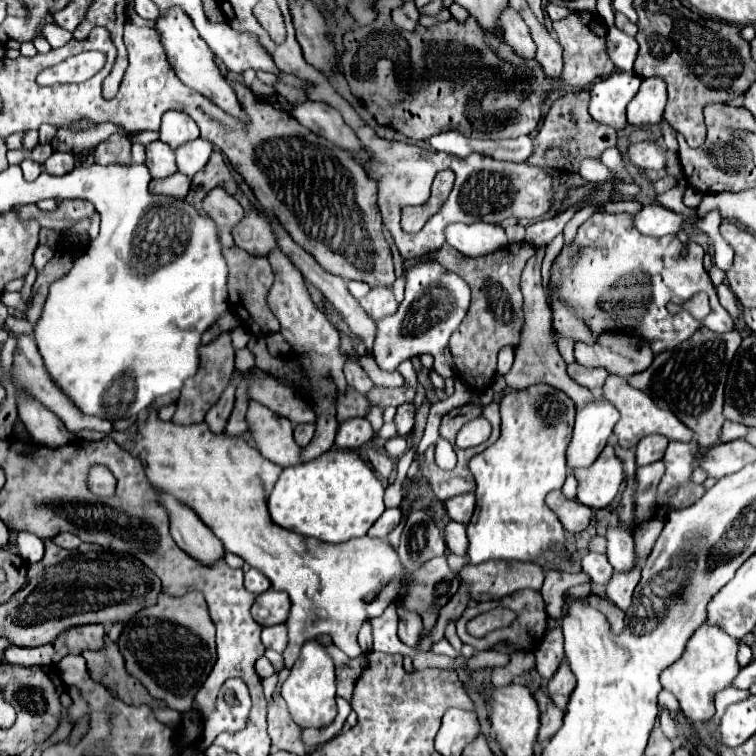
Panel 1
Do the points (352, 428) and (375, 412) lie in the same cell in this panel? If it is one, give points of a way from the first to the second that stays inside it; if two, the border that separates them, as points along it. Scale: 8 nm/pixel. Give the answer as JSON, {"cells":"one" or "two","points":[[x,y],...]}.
{"cells":"two","points":[[366,418],[371,423],[373,429],[372,439]]}

